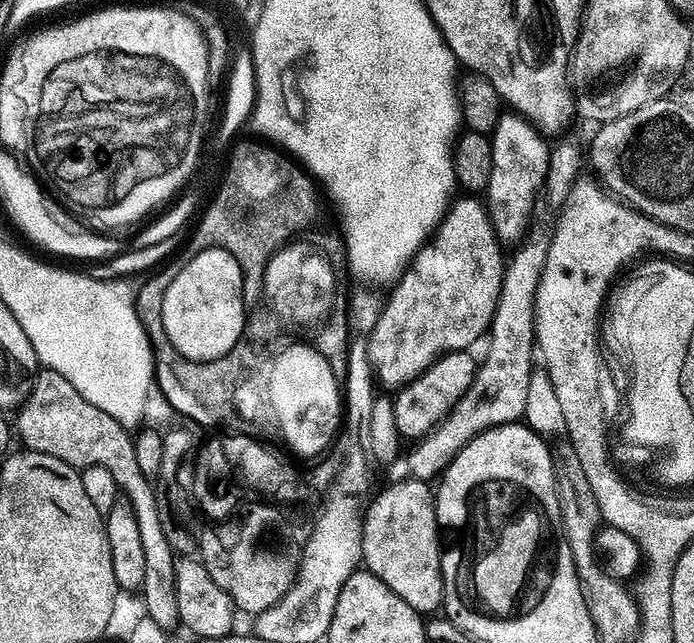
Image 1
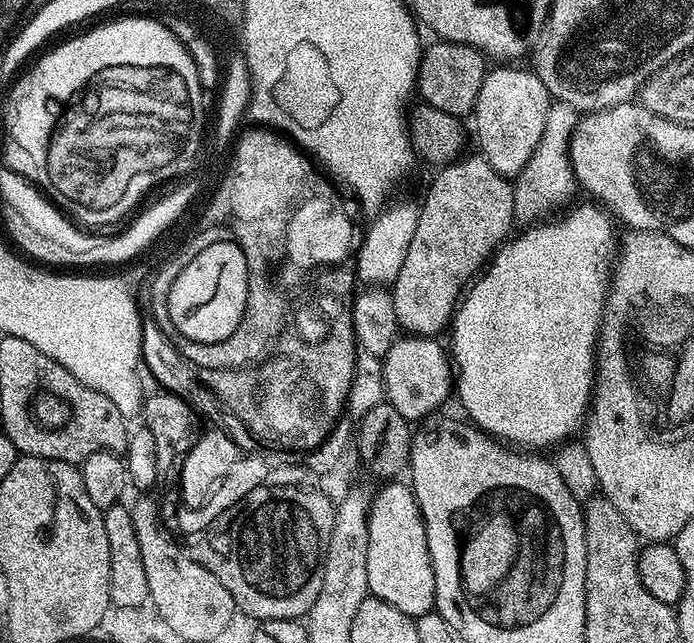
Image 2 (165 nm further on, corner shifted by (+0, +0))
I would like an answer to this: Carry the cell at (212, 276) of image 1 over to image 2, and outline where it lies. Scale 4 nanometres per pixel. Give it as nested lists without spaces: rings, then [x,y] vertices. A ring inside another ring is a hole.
[[[226,239],[207,246],[178,274],[166,297],[168,316],[187,340],[222,342],[240,325],[247,297],[248,263],[239,244]]]

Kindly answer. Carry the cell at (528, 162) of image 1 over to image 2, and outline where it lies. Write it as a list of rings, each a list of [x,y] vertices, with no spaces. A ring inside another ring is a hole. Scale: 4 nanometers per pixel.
[[[496,66],[493,72],[492,69],[485,71],[474,109],[479,151],[498,174],[509,178],[516,177],[522,166],[530,162],[530,154],[534,154],[534,146],[538,146],[538,138],[542,138],[550,103],[546,86],[542,86],[535,72],[516,67],[520,66]]]

